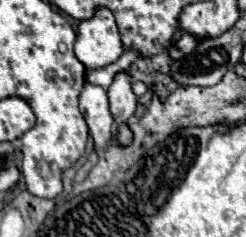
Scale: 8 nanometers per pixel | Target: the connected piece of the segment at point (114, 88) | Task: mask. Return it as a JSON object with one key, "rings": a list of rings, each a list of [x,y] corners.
{"rings":[[[122,70],[114,76],[108,88],[108,98],[110,98],[110,112],[118,122],[118,140],[120,144],[130,144],[132,132],[128,130],[126,122],[130,116],[134,116],[138,104],[132,92],[132,76],[128,74],[128,70]]]}

